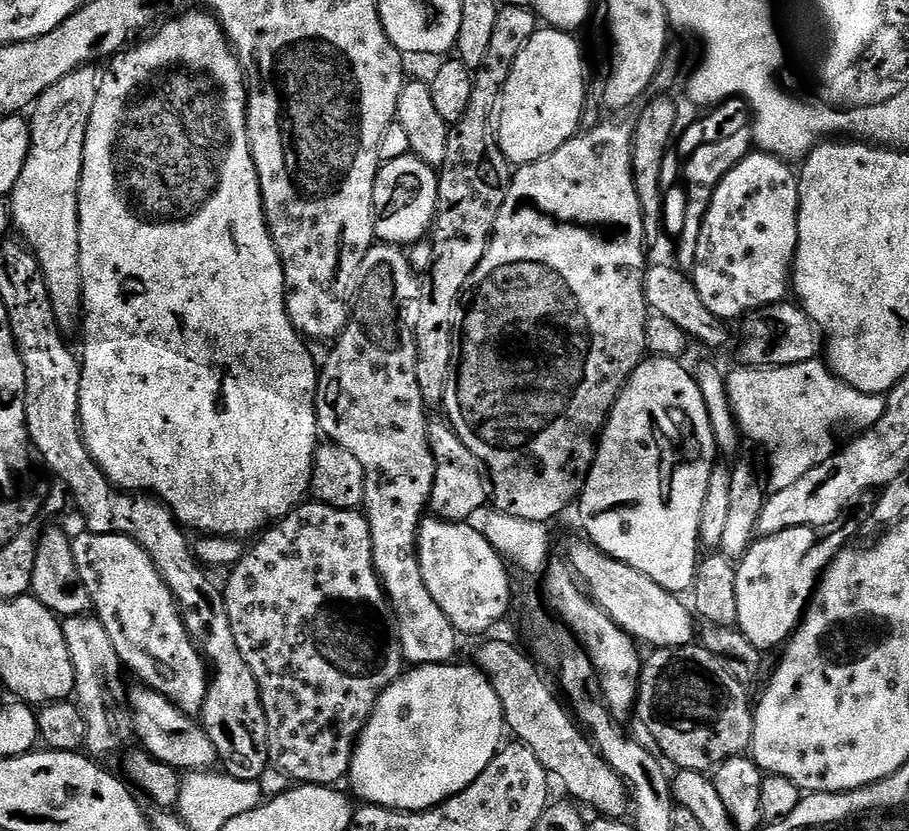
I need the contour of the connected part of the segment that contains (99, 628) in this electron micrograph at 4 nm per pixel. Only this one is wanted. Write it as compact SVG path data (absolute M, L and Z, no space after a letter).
M92 614L67 617L63 626L70 662L74 662L76 675L74 703L86 722L84 742L87 751L96 758L108 756L111 752L123 753L131 745L128 743L133 743L134 729L126 703L125 673L114 650L114 642L110 642L110 634L106 634L102 622Z

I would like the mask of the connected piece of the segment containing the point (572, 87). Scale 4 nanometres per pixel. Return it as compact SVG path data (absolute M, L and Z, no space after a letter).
M551 26L541 27L522 46L522 54L506 78L502 118L496 137L509 165L533 164L558 150L577 132L584 118L584 52L577 37Z

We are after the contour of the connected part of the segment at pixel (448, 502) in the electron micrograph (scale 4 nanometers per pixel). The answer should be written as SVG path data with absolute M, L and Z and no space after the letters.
M432 418L428 421L428 441L436 463L430 512L433 517L441 520L468 522L471 521L474 510L489 503L490 477L484 463L466 447L462 438L458 438L452 425L440 420Z

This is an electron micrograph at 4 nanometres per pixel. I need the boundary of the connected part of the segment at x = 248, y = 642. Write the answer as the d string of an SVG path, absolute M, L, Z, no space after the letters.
M305 502L299 508L294 508L289 516L285 516L275 526L269 527L256 542L257 544L253 548L249 547L241 560L227 573L228 585L223 585L222 591L226 602L226 614L232 623L234 642L246 666L254 674L256 685L260 688L260 701L264 707L268 727L268 763L273 769L285 772L297 785L339 785L341 783L339 780L343 781L347 777L360 731L366 726L378 698L406 668L406 661L400 655L400 636L396 632L392 606L388 602L388 595L384 593L383 586L380 585L380 576L376 573L372 561L368 519L365 518L363 511L355 508L336 509L322 503Z

